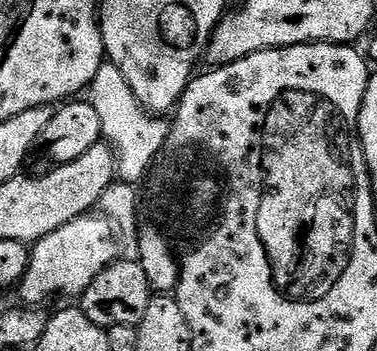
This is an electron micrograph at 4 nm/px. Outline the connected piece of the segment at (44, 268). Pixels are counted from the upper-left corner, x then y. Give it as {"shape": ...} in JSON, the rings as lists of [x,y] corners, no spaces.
{"shape":[[[101,214],[76,216],[59,230],[47,234],[32,245],[29,265],[19,282],[20,303],[25,306],[45,306],[48,300],[60,296],[79,298],[103,274],[108,264],[118,259],[117,236],[113,233],[115,224]]]}

